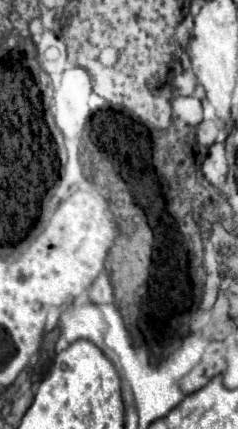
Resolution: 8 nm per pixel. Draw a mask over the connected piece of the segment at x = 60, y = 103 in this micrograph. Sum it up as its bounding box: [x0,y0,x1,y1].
[52,66,92,140]

